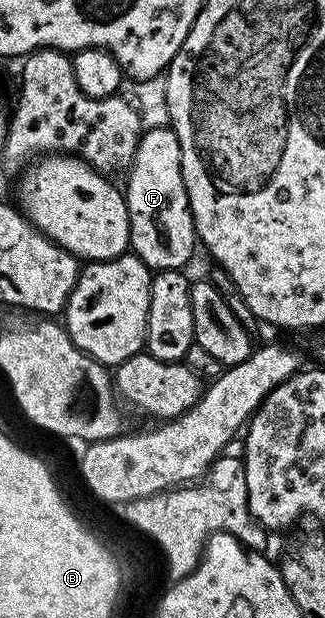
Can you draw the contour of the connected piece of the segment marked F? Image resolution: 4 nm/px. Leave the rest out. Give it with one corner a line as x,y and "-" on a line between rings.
172,126
150,127
144,132
135,149
133,166
127,172
129,180
123,183
123,194
129,214
129,246
154,272
176,271
184,268
193,255
193,246
198,246
197,230
193,228
193,214
189,208
187,189
181,168
181,146

